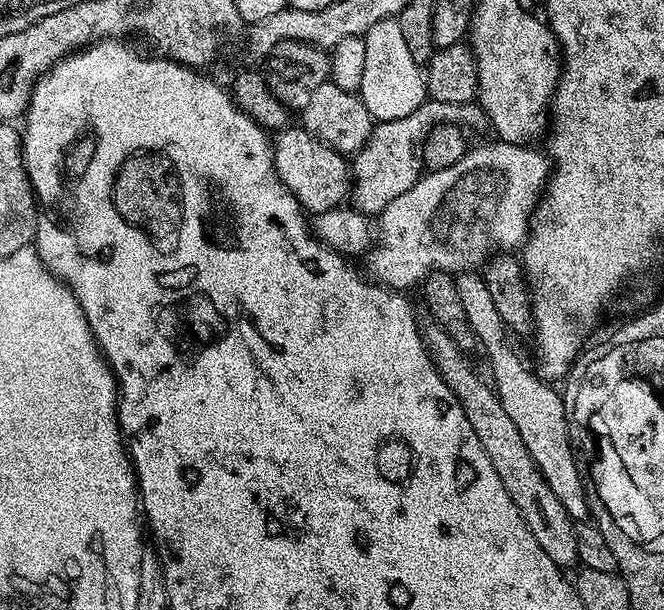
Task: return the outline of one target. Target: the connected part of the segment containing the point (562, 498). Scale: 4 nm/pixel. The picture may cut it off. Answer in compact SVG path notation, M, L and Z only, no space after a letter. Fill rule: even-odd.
M462 272L455 277L455 281L458 298L462 298L462 310L466 310L466 322L470 322L479 347L484 347L496 396L502 402L506 414L510 414L518 434L522 434L522 446L530 450L530 458L534 458L534 466L538 466L542 478L546 478L546 486L550 486L550 490L558 494L558 502L566 506L573 521L587 521L590 516L590 500L586 495L585 477L582 474L580 477L580 468L576 465L575 454L572 453L574 441L568 433L569 409L566 407L566 400L552 389L555 387L549 381L541 378L533 369L532 373L530 369L524 368L519 354L508 345L510 333L494 307L490 290L486 290L483 275Z

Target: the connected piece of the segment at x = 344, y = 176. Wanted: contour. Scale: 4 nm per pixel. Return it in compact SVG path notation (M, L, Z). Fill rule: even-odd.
M302 126L281 128L272 140L272 157L278 178L298 198L305 213L315 214L341 207L352 190L352 169L345 153L326 146Z

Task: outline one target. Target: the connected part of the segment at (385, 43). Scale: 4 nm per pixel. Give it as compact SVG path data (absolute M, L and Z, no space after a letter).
M399 19L374 22L374 26L370 26L363 40L365 62L358 95L366 110L370 110L373 121L406 118L414 114L414 110L418 110L418 106L424 104L428 96L428 86L422 66L414 62L410 49L406 46Z

